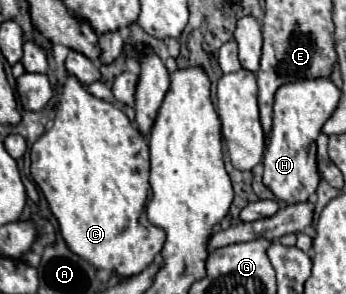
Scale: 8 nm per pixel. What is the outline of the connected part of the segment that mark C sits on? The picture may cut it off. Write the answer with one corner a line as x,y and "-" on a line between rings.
68,75
62,93
58,95
58,109
52,127
30,149
30,175
42,189
54,217
60,223
60,233
68,247
98,269
112,269
122,277
132,277
144,271
162,251
166,233
146,219
148,201
148,141
130,123
124,111
112,103
94,97
86,85
74,75

